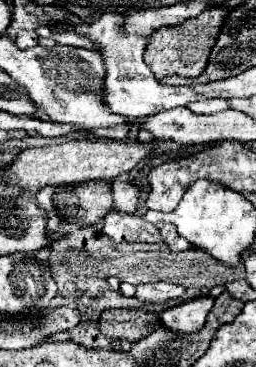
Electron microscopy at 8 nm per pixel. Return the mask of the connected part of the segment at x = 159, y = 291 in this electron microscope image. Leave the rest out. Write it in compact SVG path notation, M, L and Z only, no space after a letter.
M151 282L151 284L139 284L135 298L145 302L145 304L177 304L181 302L185 288L179 284L171 284L171 282Z

